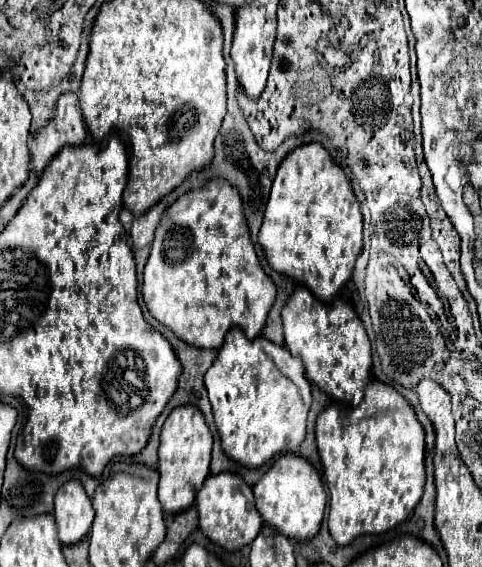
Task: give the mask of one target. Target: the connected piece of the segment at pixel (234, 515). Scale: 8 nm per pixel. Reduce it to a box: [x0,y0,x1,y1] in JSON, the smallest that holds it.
[197,472,263,550]

